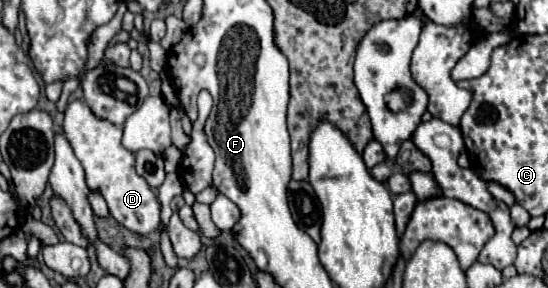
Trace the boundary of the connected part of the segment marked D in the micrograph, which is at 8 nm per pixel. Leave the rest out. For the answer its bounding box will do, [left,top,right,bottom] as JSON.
[63,100,161,236]

